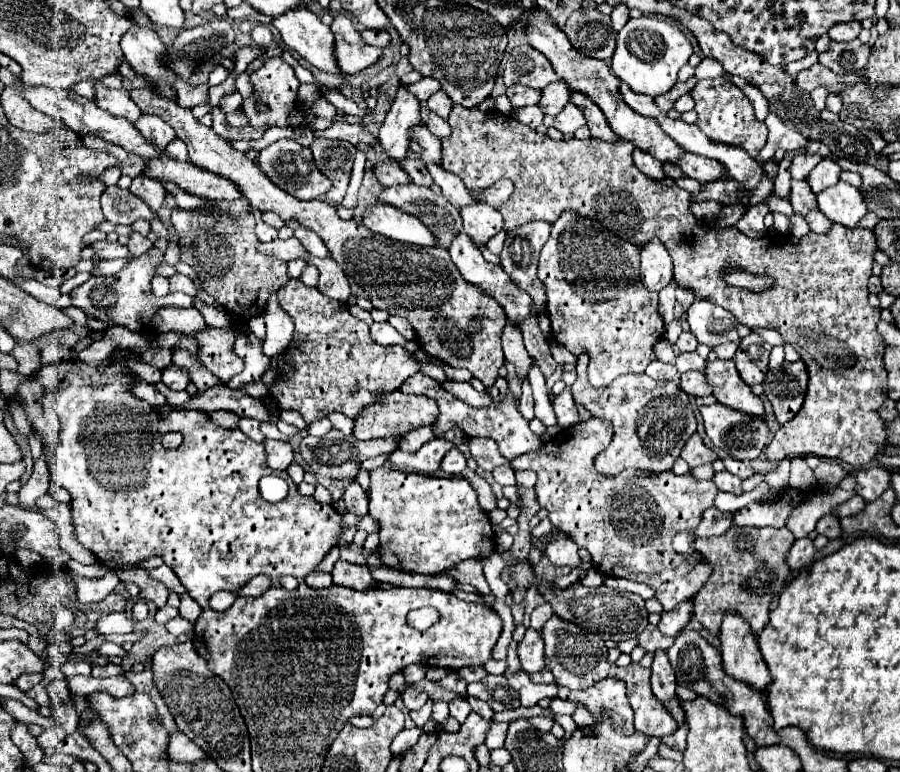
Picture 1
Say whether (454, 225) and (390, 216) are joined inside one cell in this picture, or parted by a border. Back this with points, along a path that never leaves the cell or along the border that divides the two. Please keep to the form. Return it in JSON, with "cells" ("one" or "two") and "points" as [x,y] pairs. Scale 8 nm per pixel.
{"cells":"two","points":[[377,202],[391,205],[396,207],[396,209],[417,217],[436,236],[437,244]]}

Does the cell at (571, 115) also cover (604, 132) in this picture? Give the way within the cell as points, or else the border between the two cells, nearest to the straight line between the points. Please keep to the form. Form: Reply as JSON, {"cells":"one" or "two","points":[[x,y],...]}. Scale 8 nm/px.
{"cells":"two","points":[[571,102],[574,102],[582,110],[582,113],[586,118],[587,124]]}

